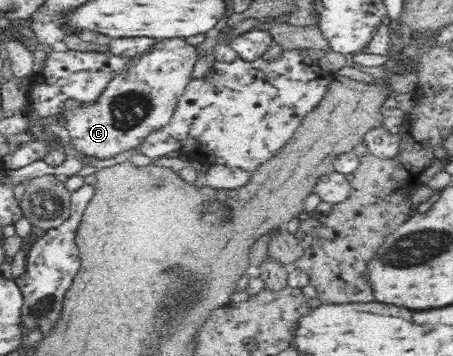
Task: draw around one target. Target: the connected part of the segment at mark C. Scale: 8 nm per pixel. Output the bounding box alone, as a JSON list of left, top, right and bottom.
[62,38,198,160]

